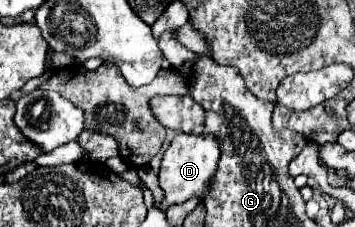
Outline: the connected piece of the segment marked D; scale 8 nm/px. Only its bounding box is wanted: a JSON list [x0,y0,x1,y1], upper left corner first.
[160,133,220,211]

